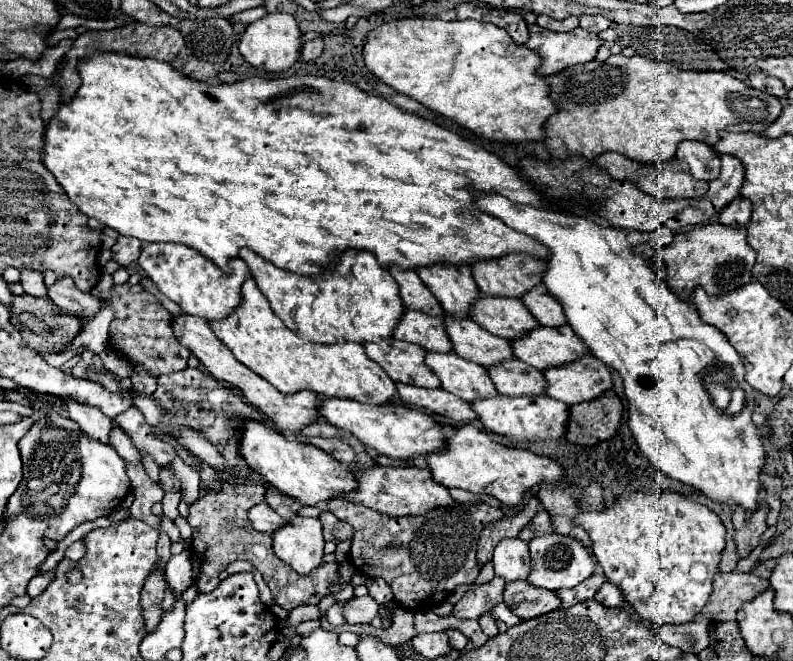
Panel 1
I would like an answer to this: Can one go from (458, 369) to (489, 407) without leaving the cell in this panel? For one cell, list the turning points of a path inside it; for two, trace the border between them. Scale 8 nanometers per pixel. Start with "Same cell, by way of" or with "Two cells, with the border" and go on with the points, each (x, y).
Two cells, with the border (471, 403), (473, 402), (473, 400), (490, 398), (496, 396), (498, 393)

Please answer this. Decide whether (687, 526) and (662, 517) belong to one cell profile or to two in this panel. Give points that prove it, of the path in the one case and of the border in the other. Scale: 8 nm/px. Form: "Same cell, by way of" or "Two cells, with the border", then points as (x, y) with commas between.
Same cell, by way of (675, 519)

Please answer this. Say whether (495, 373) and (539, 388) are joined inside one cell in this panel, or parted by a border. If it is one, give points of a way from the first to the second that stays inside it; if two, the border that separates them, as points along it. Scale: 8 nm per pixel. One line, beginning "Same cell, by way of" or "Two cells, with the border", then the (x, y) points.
Same cell, by way of (510, 377)

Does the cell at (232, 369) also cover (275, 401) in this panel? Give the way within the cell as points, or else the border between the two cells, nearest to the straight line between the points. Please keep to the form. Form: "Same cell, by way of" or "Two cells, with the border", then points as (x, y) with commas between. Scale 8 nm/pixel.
Same cell, by way of (269, 393)

